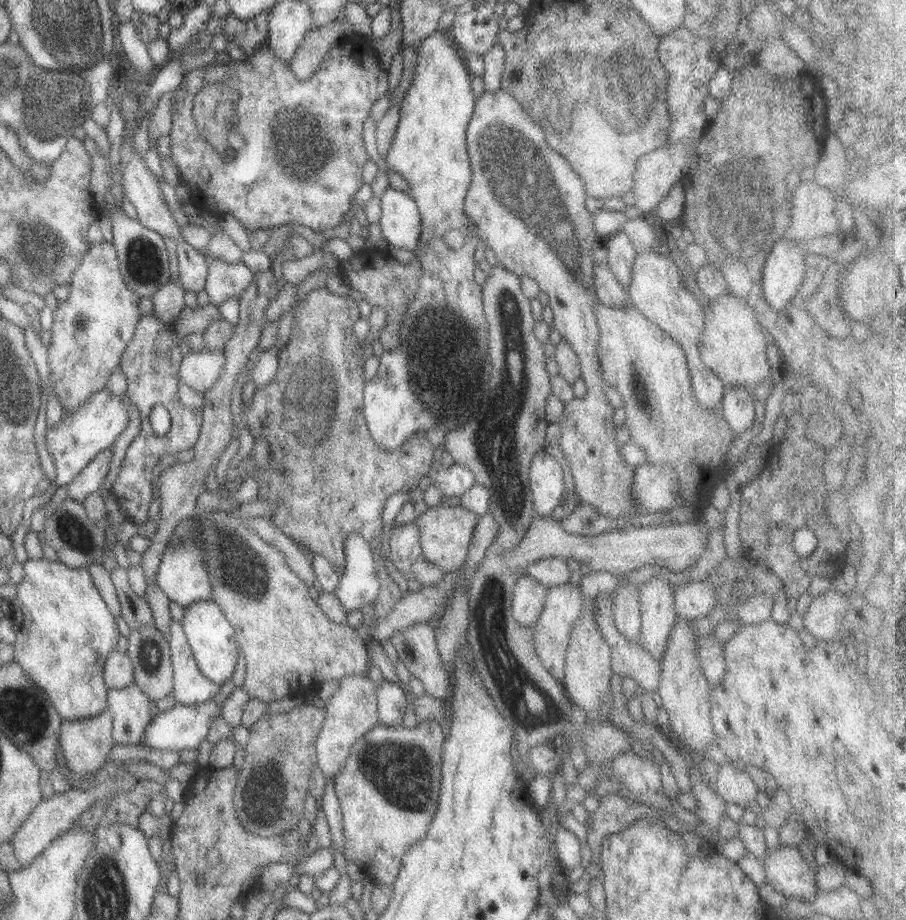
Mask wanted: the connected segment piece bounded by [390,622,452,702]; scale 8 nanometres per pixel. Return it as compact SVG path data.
M426 622L413 624L403 630L394 632L391 635L390 642L398 656L396 660L407 669L410 676L419 680L425 693L433 699L446 702L451 696L452 682L451 676L448 676L446 668L443 668L442 660L439 658L434 629Z

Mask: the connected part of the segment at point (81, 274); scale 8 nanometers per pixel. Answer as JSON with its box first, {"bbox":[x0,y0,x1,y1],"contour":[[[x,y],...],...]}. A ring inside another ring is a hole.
{"bbox":[46,242,141,413],"contour":[[[109,242],[88,244],[87,251],[81,257],[67,286],[66,300],[59,301],[52,312],[51,340],[46,348],[47,366],[51,373],[50,385],[60,402],[63,413],[74,411],[74,408],[85,402],[90,394],[104,388],[109,375],[118,370],[123,350],[129,344],[134,326],[141,318],[137,307],[140,299],[123,283],[115,248]]]}

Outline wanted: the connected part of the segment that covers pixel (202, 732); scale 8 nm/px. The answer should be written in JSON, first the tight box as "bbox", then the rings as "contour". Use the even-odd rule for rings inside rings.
{"bbox":[140,677,234,753],"contour":[[[231,677],[225,681],[223,685],[219,686],[219,692],[215,698],[201,705],[179,705],[174,704],[171,709],[165,712],[155,711],[149,725],[143,730],[140,742],[143,742],[145,748],[159,751],[172,751],[178,753],[181,750],[197,749],[199,744],[206,740],[207,729],[211,725],[211,719],[219,718],[219,703],[225,701],[231,695],[234,689]]]}

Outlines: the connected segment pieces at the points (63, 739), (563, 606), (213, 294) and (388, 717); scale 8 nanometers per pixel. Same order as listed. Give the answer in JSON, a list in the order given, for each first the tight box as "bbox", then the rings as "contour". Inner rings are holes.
[{"bbox":[58,710,114,779],"contour":[[[107,710],[103,711],[101,715],[91,717],[91,719],[61,721],[58,745],[61,746],[65,765],[73,775],[85,779],[85,777],[99,772],[99,769],[105,764],[107,753],[114,745],[111,739],[111,730],[112,721]]]},{"bbox":[532,583,583,682],"contour":[[[569,583],[546,588],[546,597],[541,612],[532,626],[535,654],[545,670],[560,682],[563,678],[564,654],[568,645],[569,631],[582,611],[583,600],[578,587],[575,588]]]},{"bbox":[199,250,253,306],"contour":[[[207,250],[199,254],[207,264],[204,290],[212,305],[218,306],[229,297],[239,297],[253,281],[253,272],[243,263],[225,264],[213,261]]]},{"bbox":[375,680,408,726],"contour":[[[382,680],[375,687],[375,695],[378,725],[401,726],[403,714],[408,710],[403,689],[395,683]]]}]

